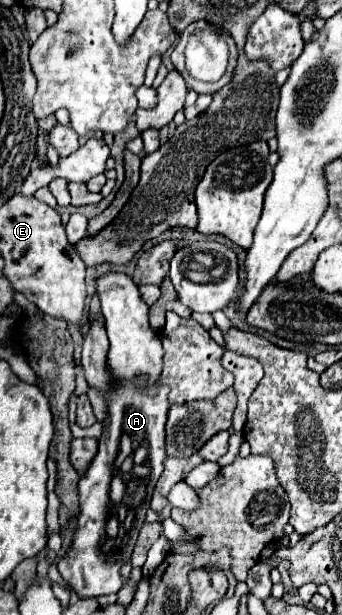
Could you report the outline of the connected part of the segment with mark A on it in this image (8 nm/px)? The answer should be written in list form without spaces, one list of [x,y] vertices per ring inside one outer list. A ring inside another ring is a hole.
[[[106,274],[98,280],[98,294],[100,294],[100,304],[102,304],[102,316],[104,316],[104,326],[106,334],[110,340],[110,350],[106,356],[106,368],[110,372],[110,390],[106,390],[104,400],[108,406],[108,416],[102,422],[104,430],[102,436],[98,438],[98,452],[94,460],[90,462],[88,470],[80,476],[78,480],[78,516],[76,516],[76,530],[72,544],[68,552],[58,558],[56,568],[64,582],[68,584],[70,590],[76,592],[78,598],[96,598],[102,594],[116,594],[124,584],[120,576],[120,568],[130,562],[132,550],[138,540],[138,532],[146,520],[146,512],[150,508],[152,492],[154,486],[164,470],[164,460],[166,460],[166,414],[168,414],[168,386],[156,386],[160,372],[162,372],[162,342],[156,336],[156,332],[150,328],[148,322],[148,306],[140,298],[139,287],[128,278],[126,274]],[[136,376],[146,376],[144,388],[134,384]],[[114,466],[120,466],[122,470],[122,482],[124,482],[124,496],[116,506],[110,506],[110,482],[114,476]]]

